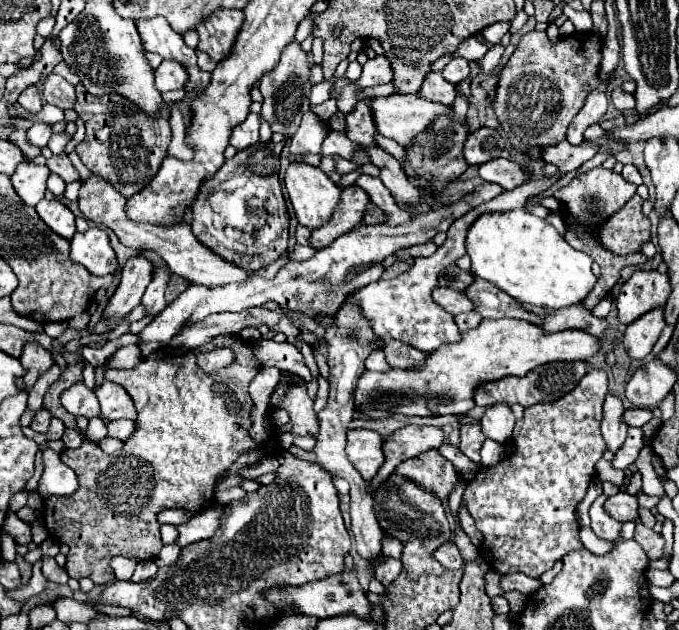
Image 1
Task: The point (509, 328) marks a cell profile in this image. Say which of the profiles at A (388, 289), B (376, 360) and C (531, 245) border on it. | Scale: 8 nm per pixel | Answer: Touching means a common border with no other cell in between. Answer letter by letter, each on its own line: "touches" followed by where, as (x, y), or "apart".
A: touches (445, 344)
B: touches (378, 372)
C: apart

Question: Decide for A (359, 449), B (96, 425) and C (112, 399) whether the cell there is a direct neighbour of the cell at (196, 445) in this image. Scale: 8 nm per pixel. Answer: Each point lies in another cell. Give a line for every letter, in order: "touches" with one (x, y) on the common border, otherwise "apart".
A: apart
B: touches (91, 440)
C: touches (126, 392)

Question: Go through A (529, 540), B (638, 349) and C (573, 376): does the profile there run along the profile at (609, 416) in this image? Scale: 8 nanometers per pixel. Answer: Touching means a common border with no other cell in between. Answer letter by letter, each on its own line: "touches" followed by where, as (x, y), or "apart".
A: touches (601, 420)
B: apart
C: apart

